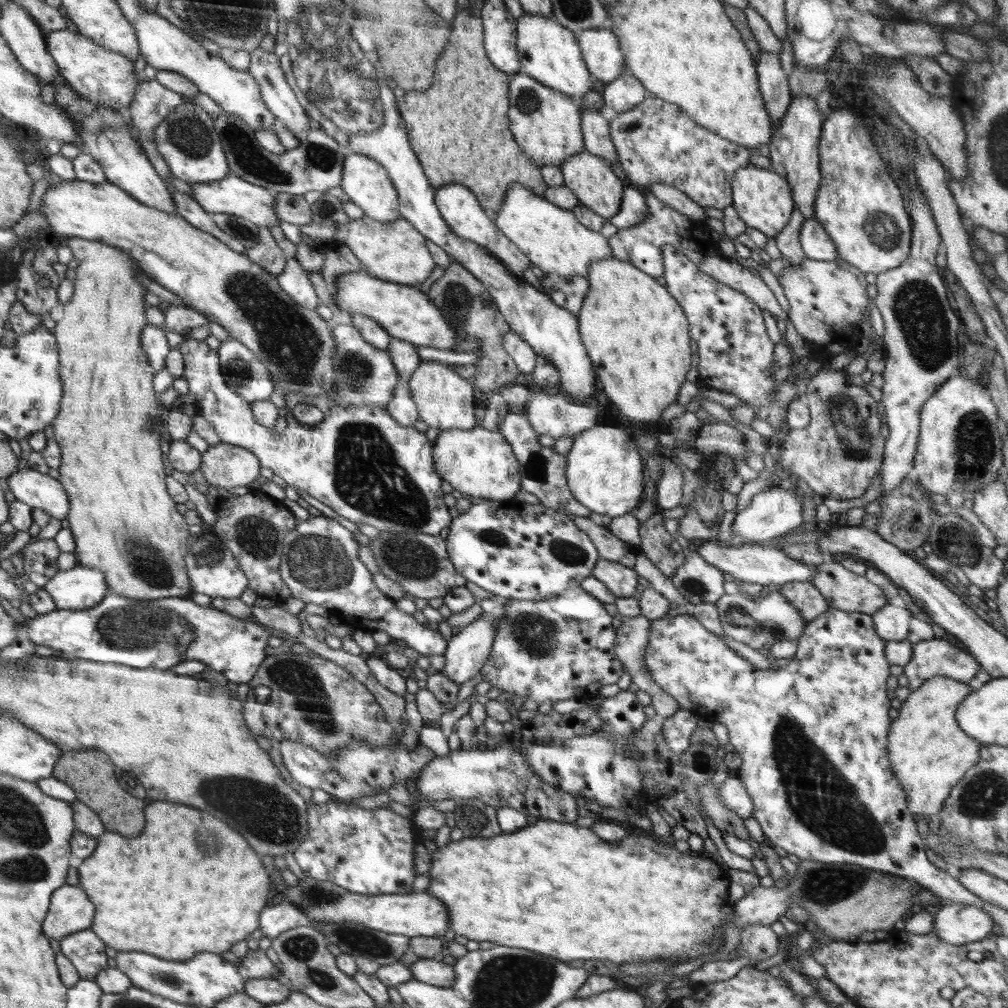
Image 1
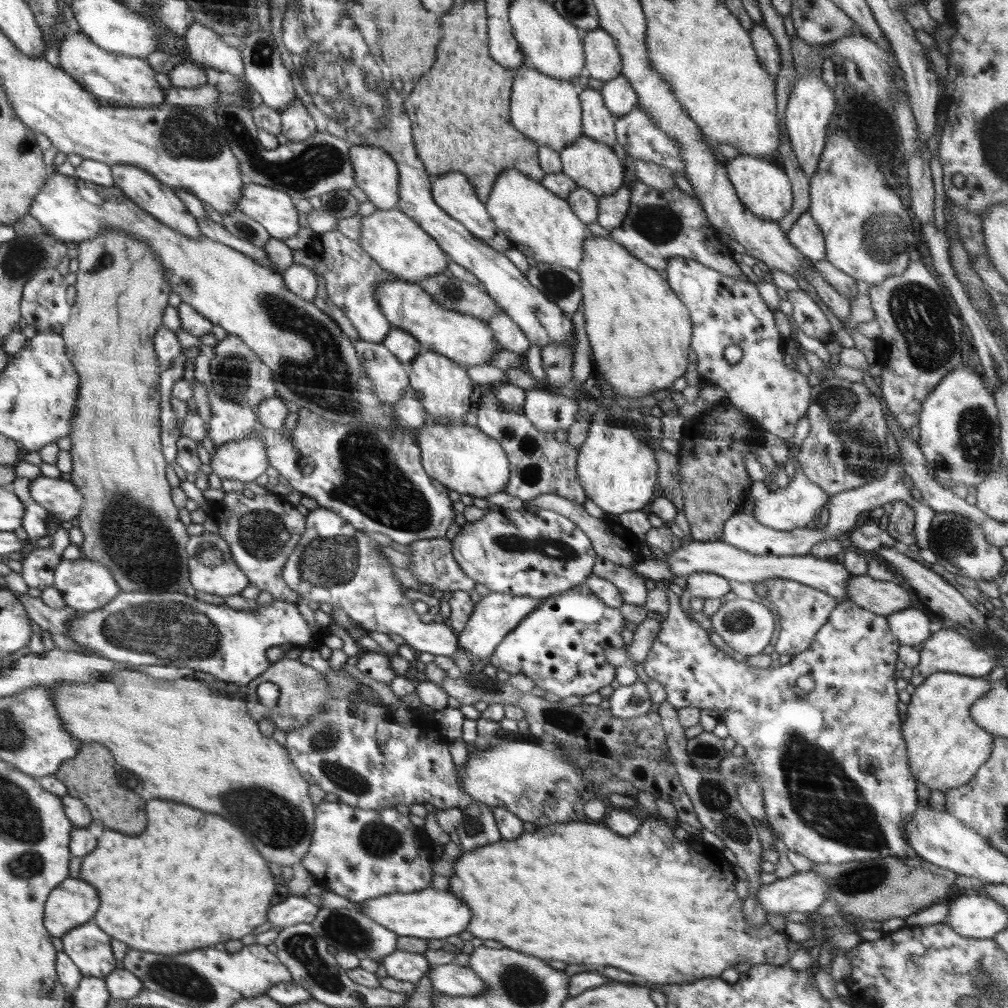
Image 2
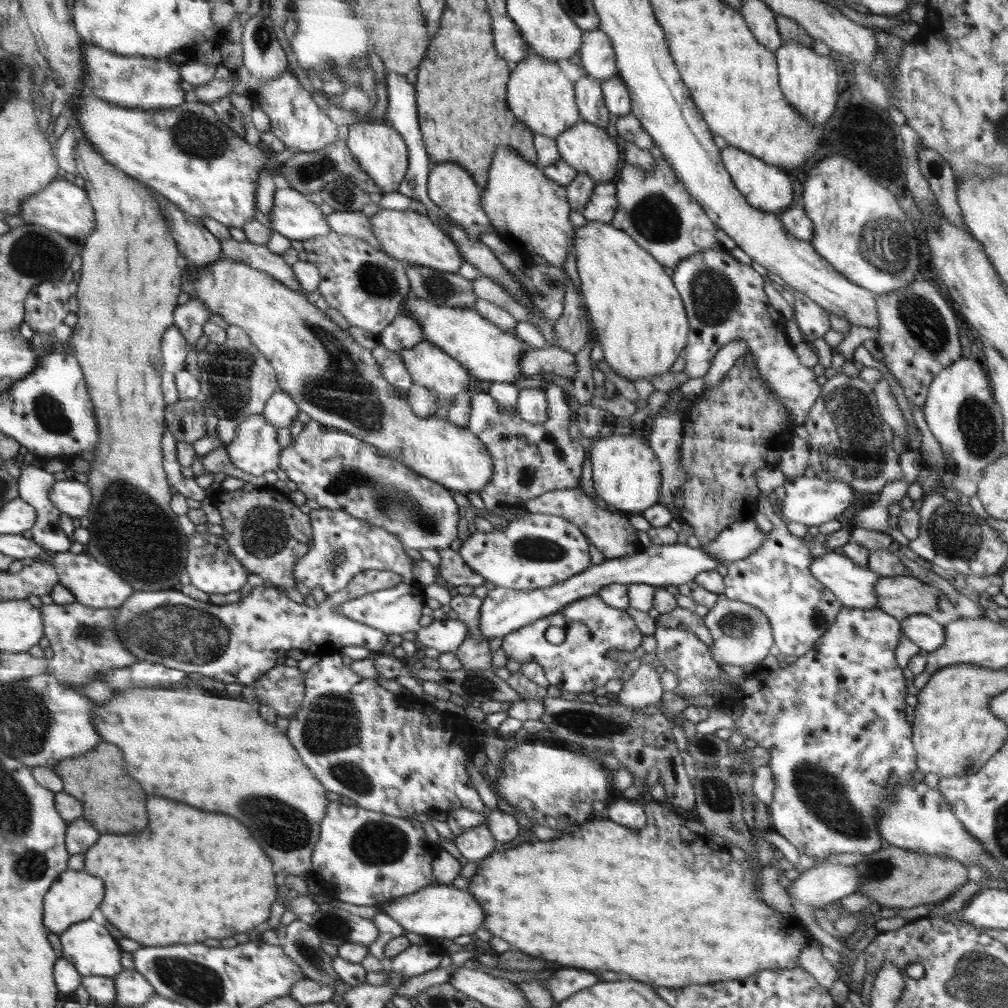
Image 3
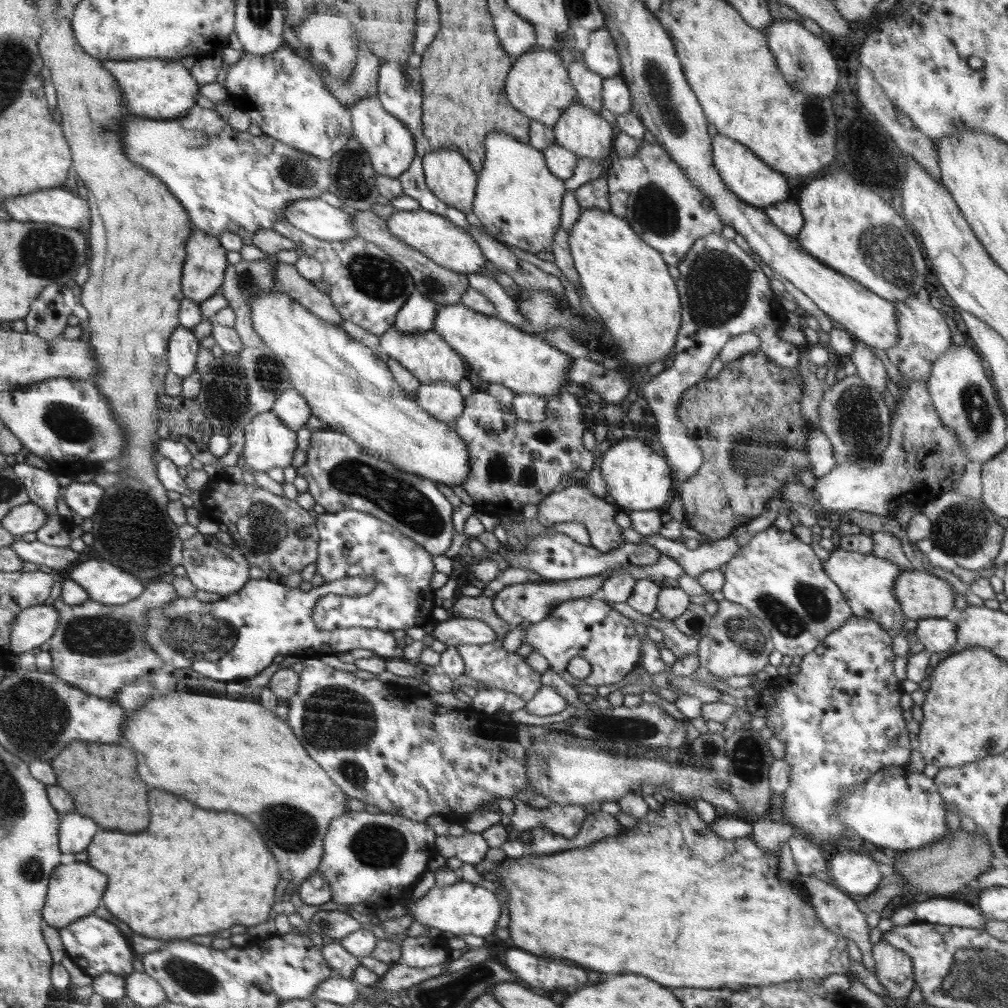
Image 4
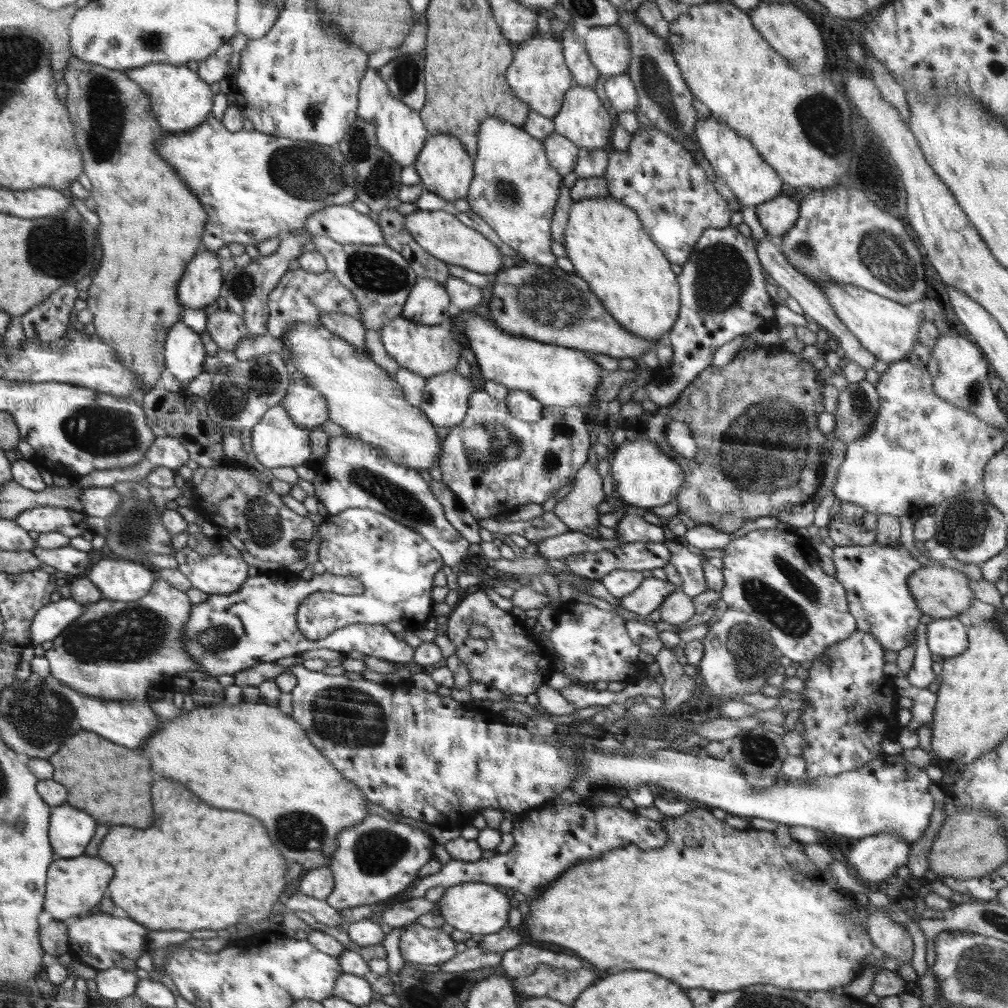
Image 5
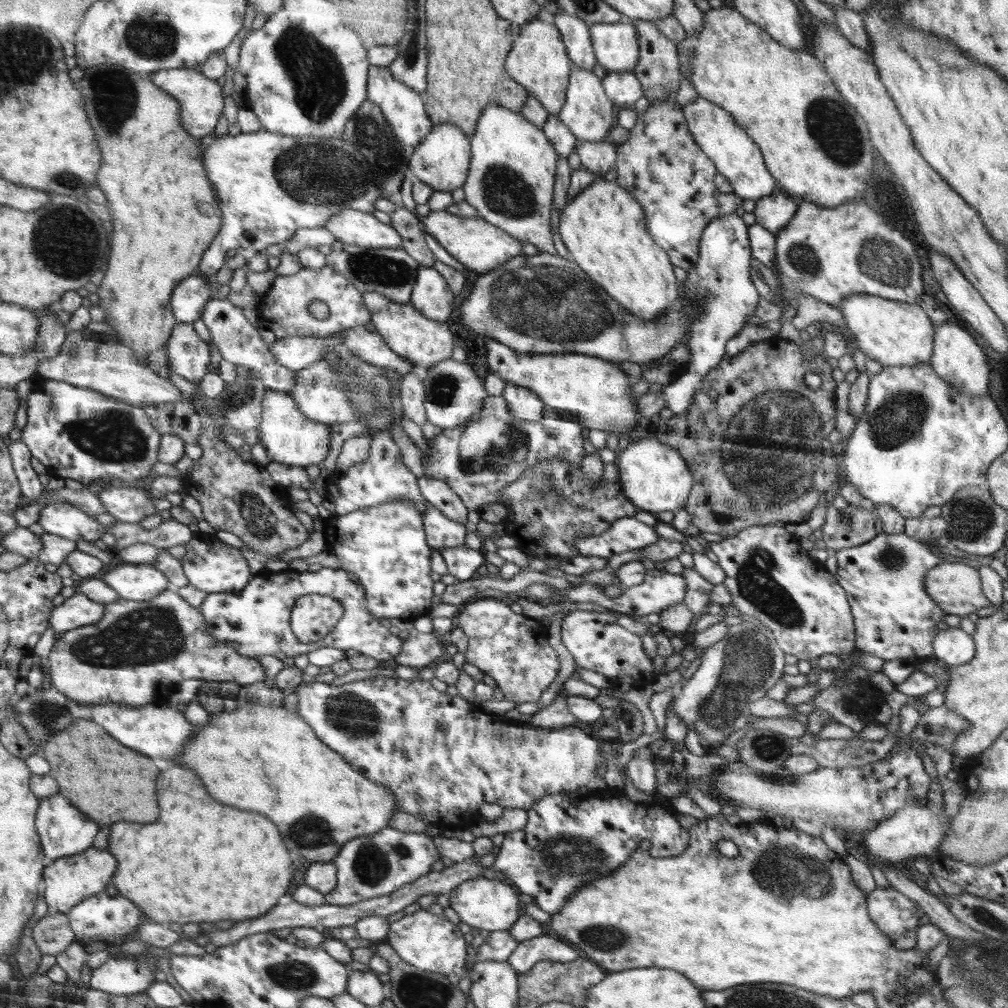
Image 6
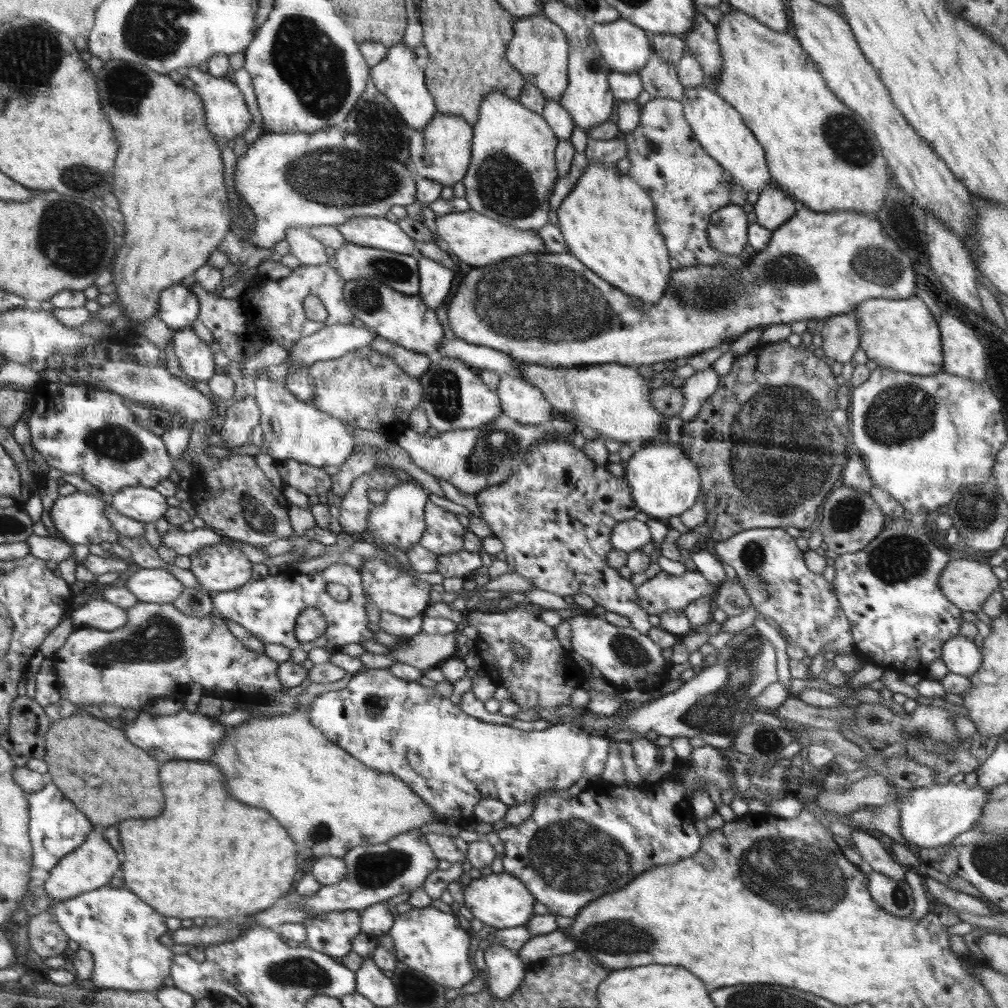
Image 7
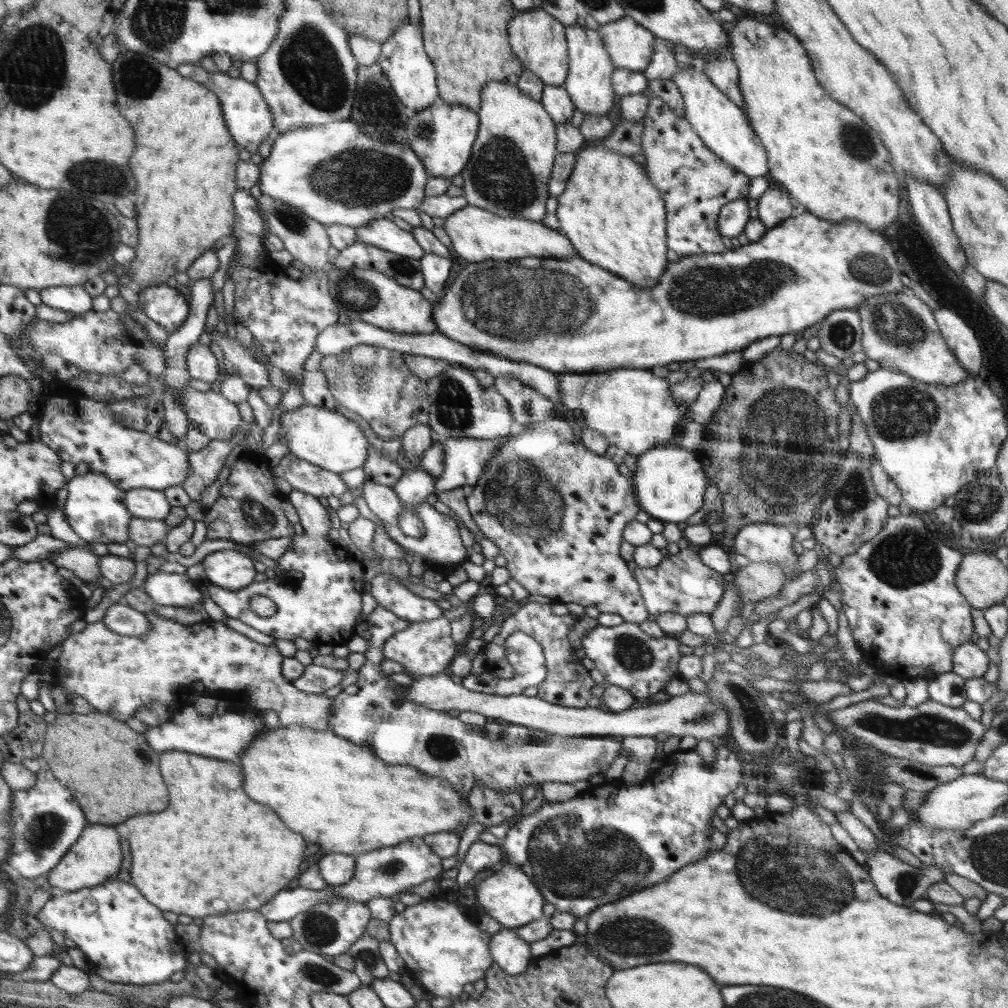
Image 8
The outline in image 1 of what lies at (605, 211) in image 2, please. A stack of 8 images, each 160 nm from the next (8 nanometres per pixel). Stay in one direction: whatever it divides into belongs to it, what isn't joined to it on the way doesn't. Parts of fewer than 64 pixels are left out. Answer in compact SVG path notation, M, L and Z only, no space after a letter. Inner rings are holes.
M632 185L623 190L619 212L607 221L618 229L626 229L644 222L648 215L644 195Z

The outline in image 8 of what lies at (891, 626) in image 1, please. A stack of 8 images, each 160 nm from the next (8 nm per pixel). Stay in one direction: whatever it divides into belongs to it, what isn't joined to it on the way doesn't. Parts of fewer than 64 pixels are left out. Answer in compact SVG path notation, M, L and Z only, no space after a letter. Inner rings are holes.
M970 642L954 649L951 671L965 679L980 678L988 670L989 664L990 659L986 655L986 651Z

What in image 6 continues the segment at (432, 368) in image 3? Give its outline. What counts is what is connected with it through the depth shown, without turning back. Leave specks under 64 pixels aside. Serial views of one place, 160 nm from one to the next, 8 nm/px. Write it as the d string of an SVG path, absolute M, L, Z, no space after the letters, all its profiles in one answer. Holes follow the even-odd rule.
M365 293L362 297L363 305L371 312L371 322L382 335L386 346L398 353L412 364L424 366L428 369L452 356L454 340L446 324L440 324L434 319L428 319L416 308L412 302L392 302L391 299L378 293Z

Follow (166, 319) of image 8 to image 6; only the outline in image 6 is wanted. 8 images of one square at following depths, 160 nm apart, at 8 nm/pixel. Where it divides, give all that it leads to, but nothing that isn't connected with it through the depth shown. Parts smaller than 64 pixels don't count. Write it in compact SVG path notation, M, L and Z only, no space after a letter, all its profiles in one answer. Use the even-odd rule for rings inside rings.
M196 272L191 277L184 278L172 294L171 308L175 320L180 323L194 323L202 318L204 306L212 296L207 277Z

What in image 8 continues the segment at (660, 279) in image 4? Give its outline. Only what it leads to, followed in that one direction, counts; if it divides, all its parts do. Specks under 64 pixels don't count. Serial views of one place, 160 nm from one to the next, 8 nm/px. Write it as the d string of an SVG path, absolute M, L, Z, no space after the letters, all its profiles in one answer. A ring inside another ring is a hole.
M598 142L587 143L578 151L564 192L557 196L557 200L559 230L571 239L580 258L611 271L640 289L650 289L658 284L669 264L666 209L664 199L648 178L638 157L608 150Z

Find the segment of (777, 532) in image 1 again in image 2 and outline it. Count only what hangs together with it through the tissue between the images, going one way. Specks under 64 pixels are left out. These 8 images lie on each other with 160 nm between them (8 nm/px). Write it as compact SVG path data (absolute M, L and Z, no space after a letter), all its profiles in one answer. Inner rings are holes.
M798 471L788 485L777 491L770 491L762 481L751 482L749 494L753 504L753 517L758 523L780 531L790 531L803 528L812 524L814 518L823 508L824 504L830 502L830 494L822 490L815 482L810 482L807 476Z

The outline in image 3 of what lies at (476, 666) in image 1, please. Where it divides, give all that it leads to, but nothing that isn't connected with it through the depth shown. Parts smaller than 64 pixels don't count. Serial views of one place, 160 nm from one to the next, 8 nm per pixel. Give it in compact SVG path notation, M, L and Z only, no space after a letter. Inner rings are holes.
M687 544L652 545L642 553L627 557L601 559L596 565L591 565L583 573L555 585L518 590L517 588L495 587L488 591L483 600L482 631L486 638L499 641L503 636L514 633L539 618L554 614L559 610L579 601L581 598L591 597L608 585L638 584L652 585L657 588L668 587L673 590L686 590L692 584L693 578L706 570L716 570L721 562L710 556L704 549L692 548ZM826 552L816 557L809 568L816 580L831 590L844 607L877 608L875 584L880 576L867 566L858 566L846 555Z

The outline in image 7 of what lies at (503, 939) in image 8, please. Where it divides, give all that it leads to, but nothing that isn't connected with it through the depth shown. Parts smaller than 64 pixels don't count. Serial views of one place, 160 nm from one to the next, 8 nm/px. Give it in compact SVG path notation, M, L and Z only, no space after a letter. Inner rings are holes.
M492 943L484 951L484 960L487 976L486 991L494 994L499 1000L510 998L522 984L524 974L526 974L518 951Z

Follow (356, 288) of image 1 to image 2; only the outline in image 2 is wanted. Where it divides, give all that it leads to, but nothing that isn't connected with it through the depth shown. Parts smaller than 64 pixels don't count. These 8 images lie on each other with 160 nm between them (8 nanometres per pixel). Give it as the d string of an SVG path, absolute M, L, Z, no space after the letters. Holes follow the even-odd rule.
M396 279L384 282L377 289L377 294L383 314L390 320L391 327L411 334L427 350L447 355L448 358L470 367L489 364L493 354L498 351L494 332L482 319L439 306L432 296L423 290L421 284Z

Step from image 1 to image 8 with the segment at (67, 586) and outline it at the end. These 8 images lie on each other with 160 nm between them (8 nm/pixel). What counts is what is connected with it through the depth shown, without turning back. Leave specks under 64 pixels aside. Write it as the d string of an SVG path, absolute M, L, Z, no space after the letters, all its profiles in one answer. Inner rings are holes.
M157 571L143 582L144 592L158 605L203 605L198 585L186 573Z

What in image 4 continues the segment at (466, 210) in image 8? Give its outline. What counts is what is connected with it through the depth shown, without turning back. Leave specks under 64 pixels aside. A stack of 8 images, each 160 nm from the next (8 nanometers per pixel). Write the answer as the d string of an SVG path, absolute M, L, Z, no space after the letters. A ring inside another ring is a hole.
M418 209L413 211L394 211L387 220L392 235L400 238L410 247L428 256L432 261L467 275L478 272L486 266L486 257L480 245L474 241L470 232L466 232L458 223L454 223L446 215L436 214L432 211Z

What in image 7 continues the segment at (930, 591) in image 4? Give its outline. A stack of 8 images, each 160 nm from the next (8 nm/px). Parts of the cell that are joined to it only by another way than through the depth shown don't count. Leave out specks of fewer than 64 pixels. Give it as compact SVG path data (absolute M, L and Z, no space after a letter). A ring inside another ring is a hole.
M968 559L950 561L940 573L940 590L960 610L977 613L993 590L1001 590L1001 581L991 567L987 563Z

